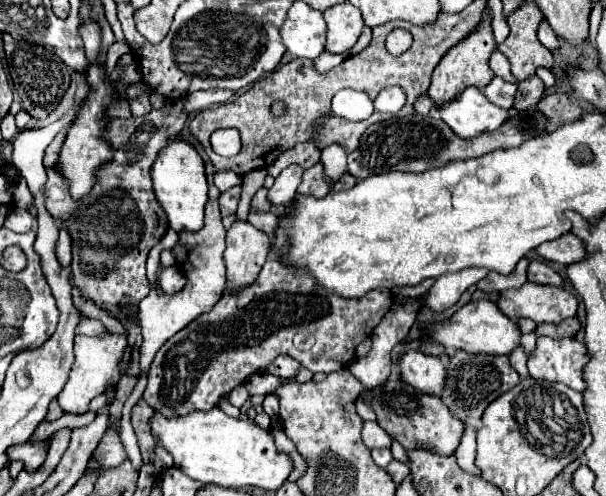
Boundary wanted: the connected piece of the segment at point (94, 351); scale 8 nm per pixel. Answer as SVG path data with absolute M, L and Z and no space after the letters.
M107 332L105 336L75 336L75 362L71 366L69 378L61 394L57 396L57 402L65 414L85 414L89 412L89 402L105 394L109 386L119 382L121 376L121 360L127 350L127 334L113 334Z

